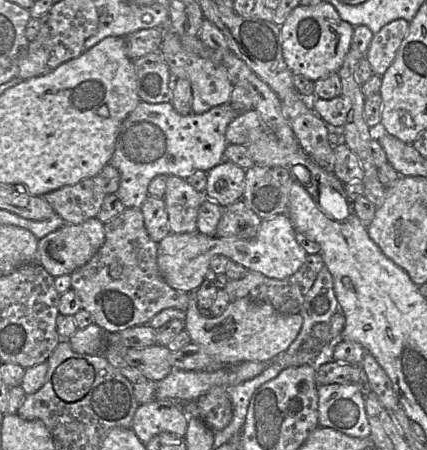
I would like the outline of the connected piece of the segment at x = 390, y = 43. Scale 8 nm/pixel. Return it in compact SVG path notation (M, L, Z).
M397 19L376 33L365 54L373 74L382 76L394 61L397 51L409 30L410 22Z

